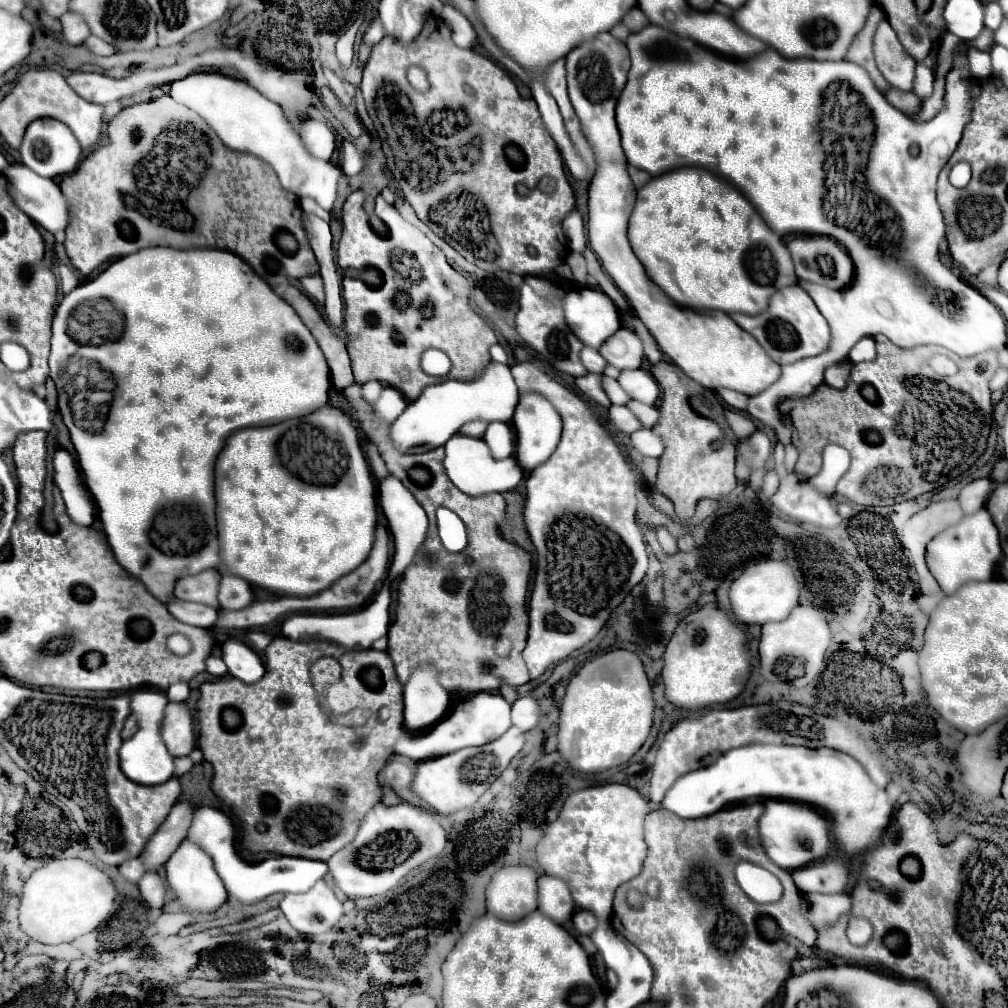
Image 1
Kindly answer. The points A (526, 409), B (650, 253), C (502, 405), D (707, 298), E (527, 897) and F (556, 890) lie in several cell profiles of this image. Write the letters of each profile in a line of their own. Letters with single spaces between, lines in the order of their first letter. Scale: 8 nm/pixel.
A
B D
C
E
F

